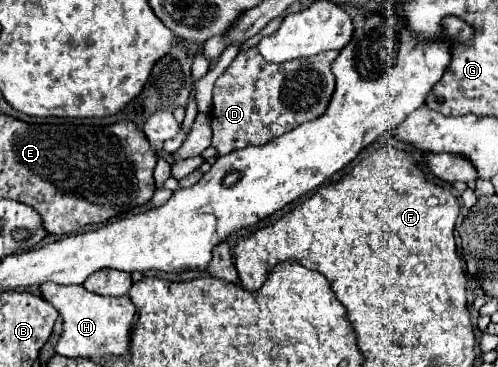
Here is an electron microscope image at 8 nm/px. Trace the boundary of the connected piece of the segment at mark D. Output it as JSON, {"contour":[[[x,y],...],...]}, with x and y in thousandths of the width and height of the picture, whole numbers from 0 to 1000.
{"contour":[[[502,131],[494,142],[482,142],[470,169],[454,185],[454,196],[434,218],[430,229],[430,262],[426,262],[426,398],[438,409],[438,420],[458,420],[494,398],[526,398],[542,387],[546,376],[558,376],[586,349],[602,343],[606,332],[631,327],[651,311],[663,262],[671,251],[671,207],[663,196],[667,163],[675,163],[675,142],[651,142],[635,158],[610,158],[610,163],[586,163],[570,169],[570,180],[546,180],[542,169],[530,169],[522,147],[514,147],[514,131]]]}

